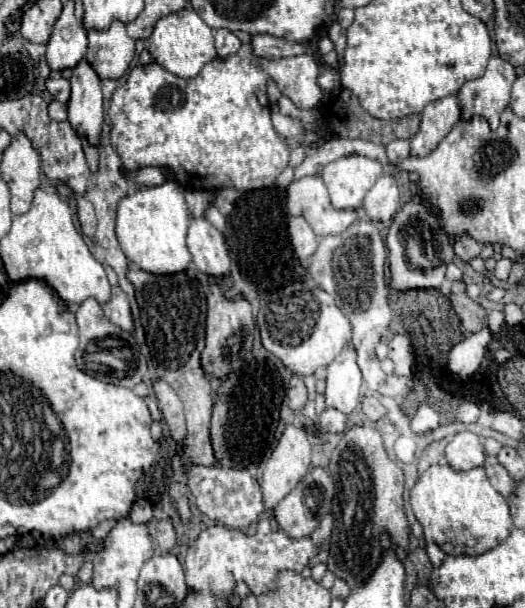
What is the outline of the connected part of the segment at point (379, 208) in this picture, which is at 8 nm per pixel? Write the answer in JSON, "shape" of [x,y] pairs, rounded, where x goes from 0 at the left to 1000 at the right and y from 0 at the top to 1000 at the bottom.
{"shape":[[[730,288],[703,311],[699,327],[691,327],[691,344],[703,360],[741,367],[764,337],[760,311],[745,288]]]}

